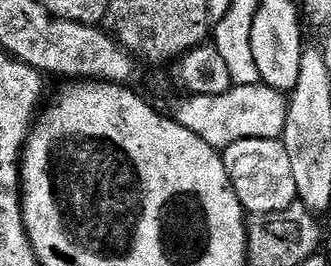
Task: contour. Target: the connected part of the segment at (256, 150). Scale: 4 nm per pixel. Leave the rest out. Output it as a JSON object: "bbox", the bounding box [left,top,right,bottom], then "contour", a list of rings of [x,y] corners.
{"bbox":[222,138,297,213],"contour":[[[250,138],[234,142],[230,147],[223,149],[222,159],[234,194],[245,213],[281,212],[297,203],[294,173],[290,170],[290,154],[286,154],[286,146],[280,140]]]}

